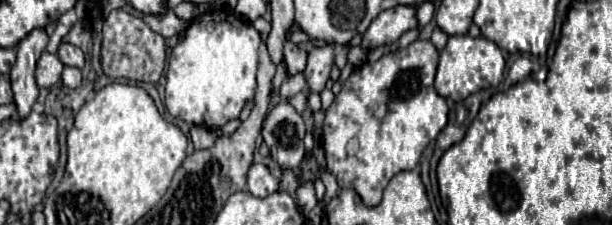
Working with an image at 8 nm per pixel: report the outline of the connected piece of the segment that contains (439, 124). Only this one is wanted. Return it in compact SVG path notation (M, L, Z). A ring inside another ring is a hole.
M417 39L405 49L387 53L379 61L365 63L363 67L359 67L343 83L341 91L335 95L333 105L327 109L323 123L323 149L327 155L327 169L333 173L341 189L347 189L351 185L367 207L375 207L381 201L383 189L387 187L393 175L417 167L423 149L447 125L449 107L433 87L437 63L439 51L435 49L435 45L431 41ZM353 137L359 139L359 151L355 155L347 155L345 147Z

